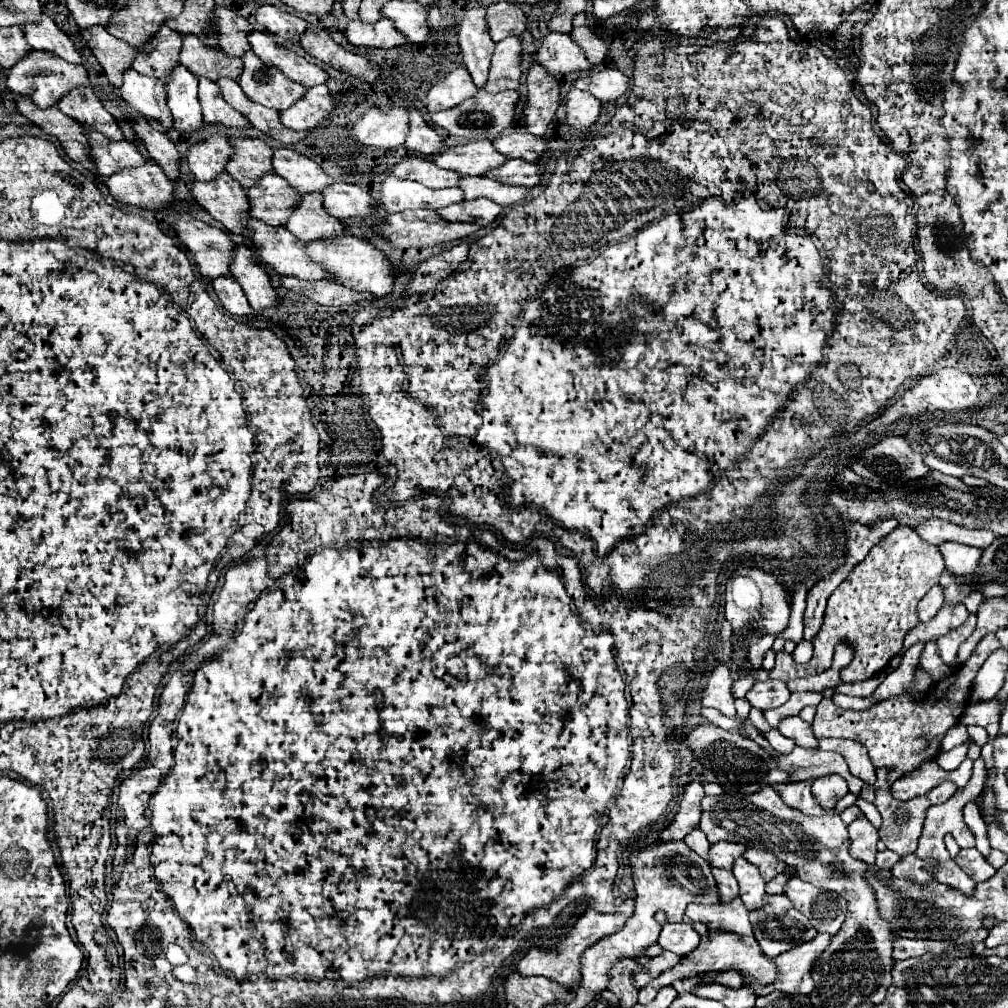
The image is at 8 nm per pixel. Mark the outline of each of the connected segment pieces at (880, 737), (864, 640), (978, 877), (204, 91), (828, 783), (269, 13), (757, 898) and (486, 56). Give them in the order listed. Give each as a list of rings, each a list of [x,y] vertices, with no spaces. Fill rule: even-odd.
[[[995,633],[985,635],[975,653],[949,677],[937,681],[931,691],[927,691],[923,697],[915,699],[911,695],[899,695],[885,699],[881,705],[871,707],[867,711],[853,711],[853,709],[841,709],[831,699],[825,699],[817,705],[815,719],[811,723],[813,735],[817,739],[823,737],[837,737],[837,739],[851,739],[859,741],[867,747],[869,759],[875,767],[887,769],[887,781],[893,783],[901,779],[903,775],[915,771],[921,763],[935,759],[941,753],[941,739],[943,735],[957,725],[961,713],[969,705],[969,689],[971,683],[979,671],[979,667],[985,663],[989,653],[999,649],[999,639],[995,639]]]
[[[897,527],[887,537],[879,539],[867,557],[847,575],[847,579],[829,597],[825,619],[819,633],[813,639],[813,656],[809,663],[795,663],[791,653],[779,651],[775,667],[771,669],[773,679],[791,681],[827,671],[833,665],[834,648],[839,641],[855,645],[855,659],[841,669],[843,683],[857,683],[871,679],[883,671],[889,661],[901,651],[903,637],[909,629],[919,623],[917,603],[923,595],[937,585],[941,571],[945,569],[941,551],[933,545],[923,543],[911,527]],[[812,665],[812,668],[810,668]]]
[[[961,849],[959,855],[955,857],[955,863],[967,871],[977,883],[987,881],[995,875],[995,869],[985,861],[985,857],[977,849]]]
[[[199,77],[199,101],[203,107],[203,119],[207,125],[217,125],[217,127],[235,127],[235,129],[249,129],[251,123],[237,113],[231,105],[225,103],[219,85]]]
[[[825,775],[813,783],[813,797],[815,803],[823,809],[833,809],[841,797],[849,793],[847,781],[839,775]]]
[[[273,5],[257,7],[255,21],[261,27],[265,27],[269,33],[278,34],[289,43],[299,43],[299,37],[303,35],[303,31],[307,31],[307,21],[303,21],[297,15],[285,13],[279,7],[273,7]]]
[[[739,857],[733,863],[733,875],[739,881],[739,897],[749,911],[763,907],[765,895],[765,881],[759,875],[759,869],[751,865],[747,859]]]
[[[485,7],[469,9],[465,19],[461,21],[461,25],[457,29],[465,67],[479,89],[483,89],[487,83],[489,63],[491,63],[491,55],[495,49],[495,43],[487,31],[487,19],[485,17],[487,17]]]

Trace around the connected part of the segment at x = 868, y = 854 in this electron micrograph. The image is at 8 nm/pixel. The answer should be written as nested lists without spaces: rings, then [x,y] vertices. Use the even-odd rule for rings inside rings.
[[[863,813],[849,825],[849,835],[851,835],[853,859],[859,859],[863,863],[875,863],[879,835],[877,835],[877,829],[867,821]]]

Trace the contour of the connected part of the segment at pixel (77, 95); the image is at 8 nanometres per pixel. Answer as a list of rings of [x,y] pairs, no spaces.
[[[91,87],[73,89],[67,97],[63,97],[57,103],[57,107],[65,115],[69,115],[77,123],[81,123],[83,127],[91,127],[91,129],[107,135],[107,139],[111,139],[111,141],[125,139],[117,121],[115,121],[115,117],[111,113],[107,113],[107,109],[95,97]]]

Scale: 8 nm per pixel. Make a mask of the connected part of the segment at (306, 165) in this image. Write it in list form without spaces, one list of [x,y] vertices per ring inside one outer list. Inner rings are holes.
[[[275,149],[273,153],[273,169],[277,175],[287,179],[287,183],[299,193],[321,193],[323,187],[335,183],[313,159],[305,155],[297,155],[293,149]]]

